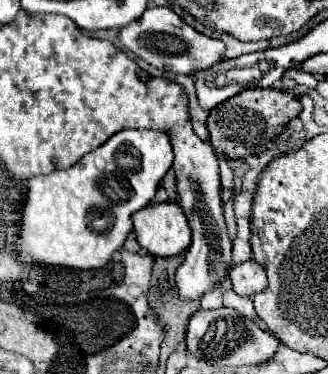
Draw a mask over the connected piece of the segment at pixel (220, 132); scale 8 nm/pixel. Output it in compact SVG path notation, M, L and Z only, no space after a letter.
M275 88L243 90L209 112L211 144L215 152L223 154L227 160L245 160L251 156L261 156L265 150L269 150L275 138L289 126L289 122L301 114L301 110L303 108L299 98L285 90Z

